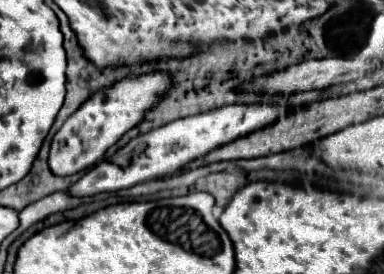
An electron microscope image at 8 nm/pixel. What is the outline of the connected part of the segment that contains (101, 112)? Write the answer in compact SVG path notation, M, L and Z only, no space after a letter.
M152 72L136 80L116 82L112 88L106 88L86 100L86 104L82 104L82 108L78 108L78 112L74 112L74 116L70 116L54 134L48 158L50 170L56 176L70 176L94 166L124 132L134 128L144 118L146 110L158 104L168 86L170 78L164 72Z

